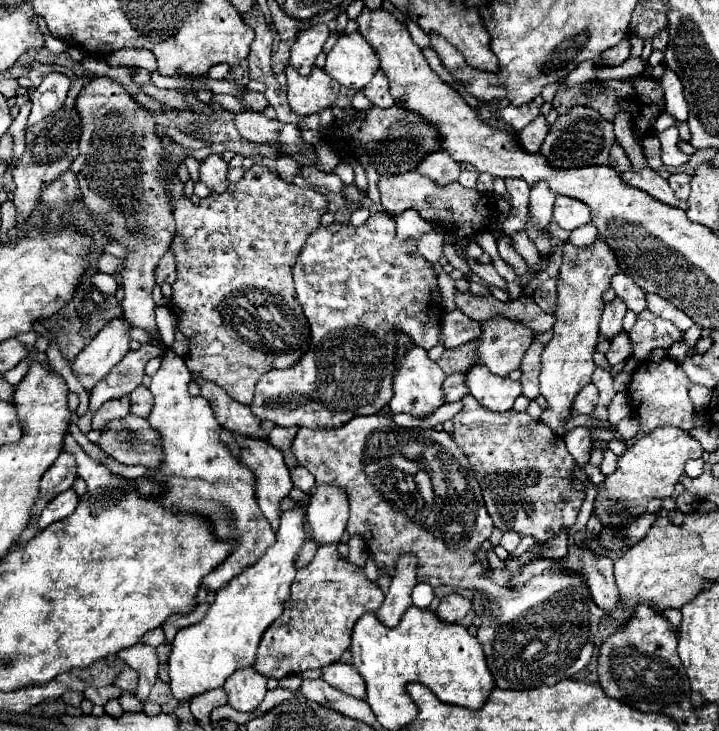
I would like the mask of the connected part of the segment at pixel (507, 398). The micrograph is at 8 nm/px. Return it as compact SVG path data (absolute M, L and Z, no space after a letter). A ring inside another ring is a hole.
M472 364L466 372L466 386L470 394L486 408L494 412L506 412L512 408L514 400L522 394L522 384L510 380L508 376L496 376L484 368L484 364Z

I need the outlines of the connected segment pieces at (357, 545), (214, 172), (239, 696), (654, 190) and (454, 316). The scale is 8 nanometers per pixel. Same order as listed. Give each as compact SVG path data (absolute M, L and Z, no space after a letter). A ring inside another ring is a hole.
M352 534L348 540L348 546L350 546L350 554L346 556L346 560L356 566L364 567L368 559L366 540L360 534Z
M212 154L200 162L200 172L198 172L198 182L206 184L212 192L224 192L226 186L226 172L228 164L222 160L222 156Z
M242 668L236 672L236 676L228 678L224 690L232 708L240 712L252 712L266 696L266 676L258 674L254 668Z
M650 166L642 168L642 170L626 170L626 172L620 172L620 178L626 182L626 184L632 184L634 188L638 190L644 190L646 194L650 194L652 198L664 202L664 204L670 204L670 206L676 206L676 208L682 208L686 210L688 204L684 200L678 200L670 188L670 184L656 172L652 170Z
M460 310L446 312L444 326L442 326L442 338L444 338L446 348L456 348L464 342L480 338L480 324Z

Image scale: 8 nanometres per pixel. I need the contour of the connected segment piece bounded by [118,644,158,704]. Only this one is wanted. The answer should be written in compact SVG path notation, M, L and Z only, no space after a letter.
M136 644L132 648L126 648L118 654L128 666L132 666L138 672L138 690L136 698L144 704L148 700L148 694L156 682L158 676L158 658L156 658L156 648L146 646L146 644Z

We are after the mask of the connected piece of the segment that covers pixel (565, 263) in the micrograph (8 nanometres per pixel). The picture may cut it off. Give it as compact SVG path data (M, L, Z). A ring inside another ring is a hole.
M602 238L592 244L592 248L578 248L572 244L562 246L562 264L558 270L558 300L556 300L556 324L554 336L542 350L542 374L540 374L540 394L546 398L548 410L542 412L540 420L548 424L558 436L566 430L562 424L570 418L572 398L590 382L596 370L594 352L598 344L598 324L604 310L602 294L610 288L612 276L618 272L618 260L612 256L608 244Z

